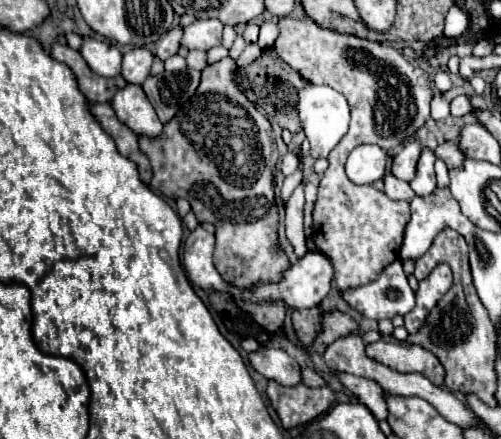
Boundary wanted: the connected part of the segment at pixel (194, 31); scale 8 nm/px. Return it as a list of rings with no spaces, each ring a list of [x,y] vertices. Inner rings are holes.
[[[194,20],[184,28],[182,46],[188,50],[210,50],[222,42],[222,22],[220,20]]]

